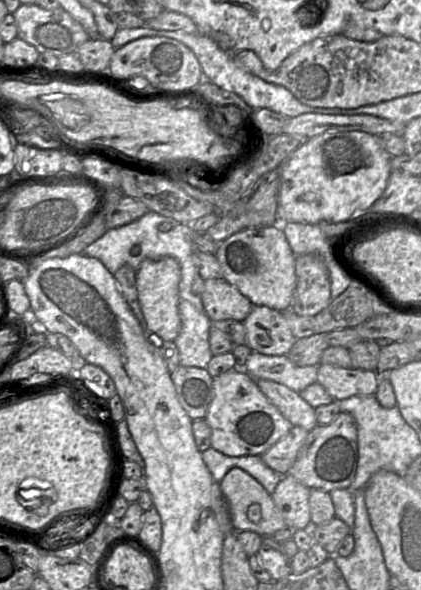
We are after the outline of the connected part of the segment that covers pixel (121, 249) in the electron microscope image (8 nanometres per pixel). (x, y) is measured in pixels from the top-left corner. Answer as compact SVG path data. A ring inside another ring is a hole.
M149 211L130 224L109 229L101 238L86 247L81 254L97 258L113 275L125 264L130 265L137 271L141 262L146 258L172 257L178 261L181 269L180 299L190 302L197 310L204 312L201 297L194 295L191 291L193 281L196 277L200 277L193 262L192 230L190 224L180 224L172 218Z

